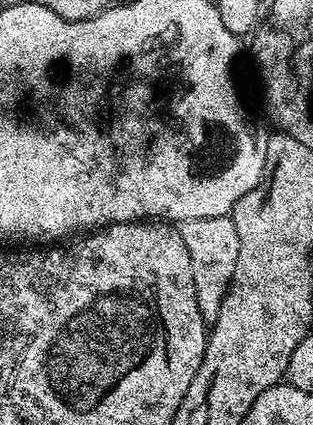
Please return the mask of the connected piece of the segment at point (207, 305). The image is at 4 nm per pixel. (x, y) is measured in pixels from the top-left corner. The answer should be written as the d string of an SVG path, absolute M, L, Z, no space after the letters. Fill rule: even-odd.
M231 215L218 218L190 218L179 225L182 242L190 250L190 270L194 274L194 294L200 319L211 322L218 318L222 298L228 289L234 266L238 262L238 230L234 230Z

